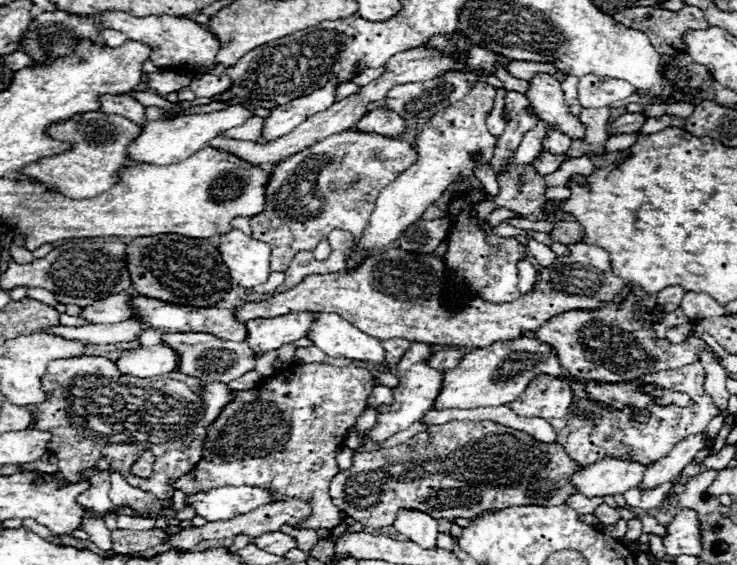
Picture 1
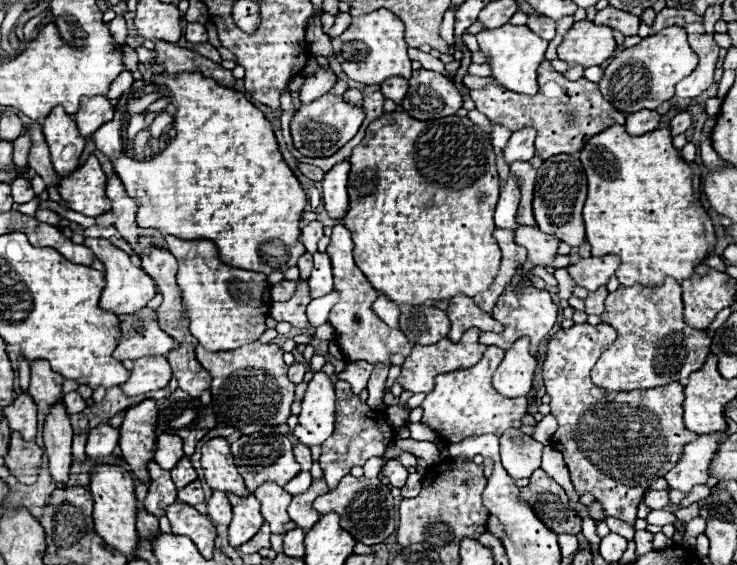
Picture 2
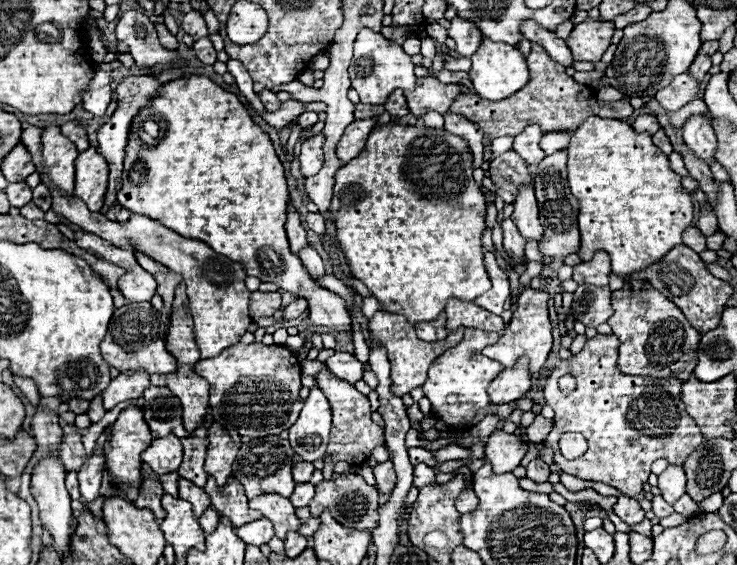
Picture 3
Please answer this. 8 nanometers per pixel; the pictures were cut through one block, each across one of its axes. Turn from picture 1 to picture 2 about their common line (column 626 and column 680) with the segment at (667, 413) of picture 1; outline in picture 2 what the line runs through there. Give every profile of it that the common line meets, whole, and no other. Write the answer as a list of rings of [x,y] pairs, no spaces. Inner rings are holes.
[[[574,324],[568,330],[558,330],[546,342],[546,360],[544,360],[544,386],[550,396],[552,416],[558,420],[558,430],[552,436],[552,448],[562,452],[564,462],[570,470],[572,484],[578,494],[594,494],[594,498],[602,504],[606,516],[616,516],[624,522],[634,524],[638,502],[644,492],[658,480],[668,474],[670,468],[682,456],[682,450],[688,442],[696,440],[698,434],[690,434],[682,422],[682,402],[684,402],[684,386],[680,382],[672,382],[664,386],[648,390],[632,390],[615,392],[615,396],[606,396],[606,390],[594,386],[590,382],[590,370],[602,356],[602,350],[608,350],[616,342],[616,330],[608,324]]]

